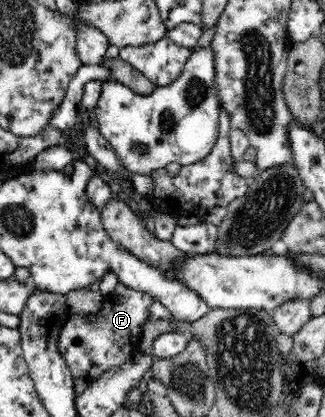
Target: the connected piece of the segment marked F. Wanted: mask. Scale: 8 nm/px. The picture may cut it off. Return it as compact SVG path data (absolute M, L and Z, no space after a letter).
M119 282L112 294L104 296L101 311L91 317L87 324L80 324L76 314L64 323L57 339L58 350L61 350L61 357L75 379L76 397L101 374L120 366L144 346L143 325L150 318L148 306L154 301L154 297Z

